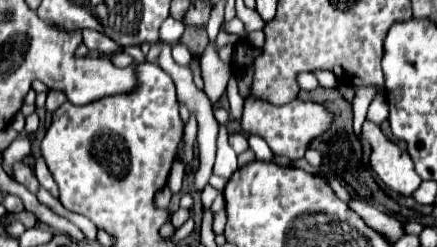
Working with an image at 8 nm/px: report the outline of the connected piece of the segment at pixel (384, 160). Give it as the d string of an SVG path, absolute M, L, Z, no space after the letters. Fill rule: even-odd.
M366 120L361 137L371 143L371 167L377 177L393 191L401 195L411 195L419 185L421 177L413 169L413 161L405 149L389 141L379 125Z

